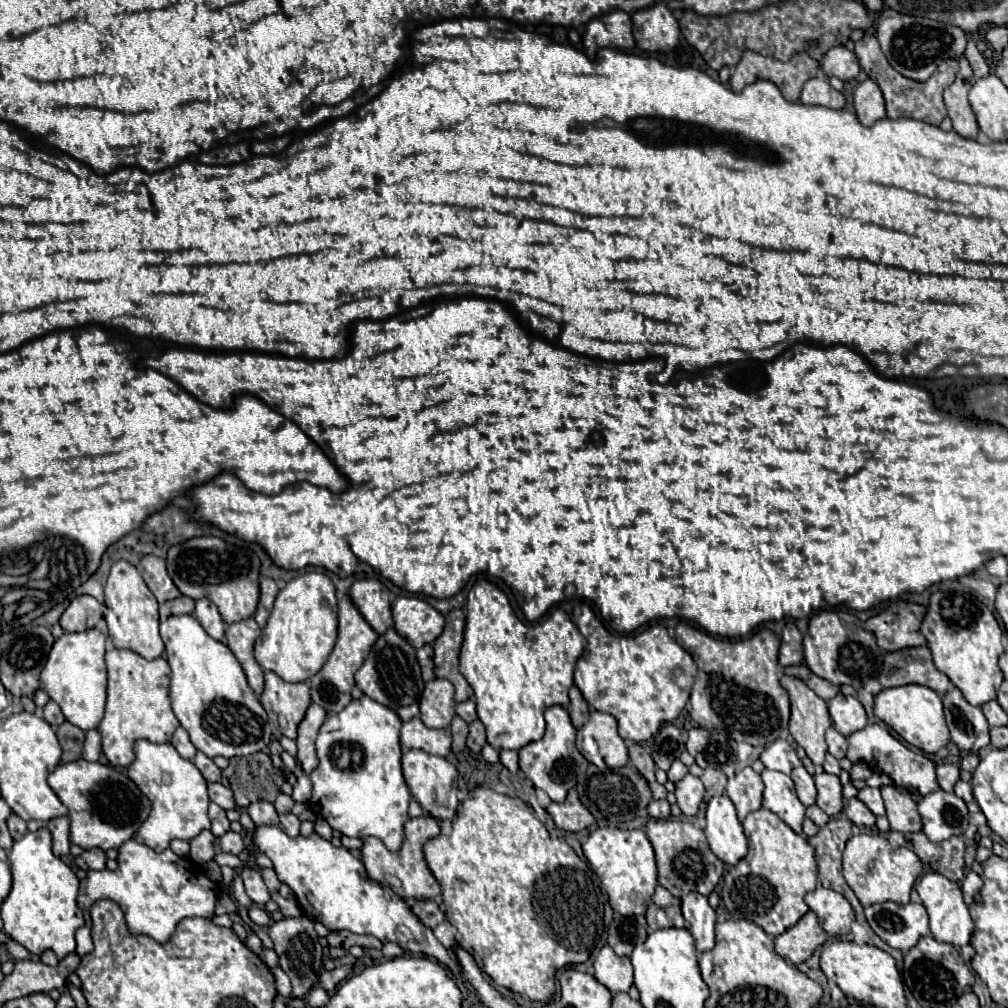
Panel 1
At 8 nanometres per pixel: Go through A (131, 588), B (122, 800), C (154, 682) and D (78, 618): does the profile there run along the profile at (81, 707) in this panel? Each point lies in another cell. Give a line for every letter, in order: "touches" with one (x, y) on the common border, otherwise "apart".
A: touches (107, 636)
B: apart
C: touches (106, 687)
D: touches (82, 630)

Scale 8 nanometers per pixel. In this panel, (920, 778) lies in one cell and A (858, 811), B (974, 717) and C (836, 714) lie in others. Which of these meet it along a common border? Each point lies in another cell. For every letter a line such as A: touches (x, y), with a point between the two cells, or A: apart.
A: apart
B: apart
C: touches (857, 730)

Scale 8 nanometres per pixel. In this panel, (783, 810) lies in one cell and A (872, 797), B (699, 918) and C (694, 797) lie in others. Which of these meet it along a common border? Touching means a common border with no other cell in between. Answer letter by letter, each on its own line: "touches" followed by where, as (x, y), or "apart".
A: apart
B: apart
C: apart

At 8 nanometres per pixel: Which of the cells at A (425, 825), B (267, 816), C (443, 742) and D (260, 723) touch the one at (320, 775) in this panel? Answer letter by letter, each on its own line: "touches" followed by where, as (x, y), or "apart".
A: touches (383, 842)
B: apart
C: touches (399, 736)
D: apart

